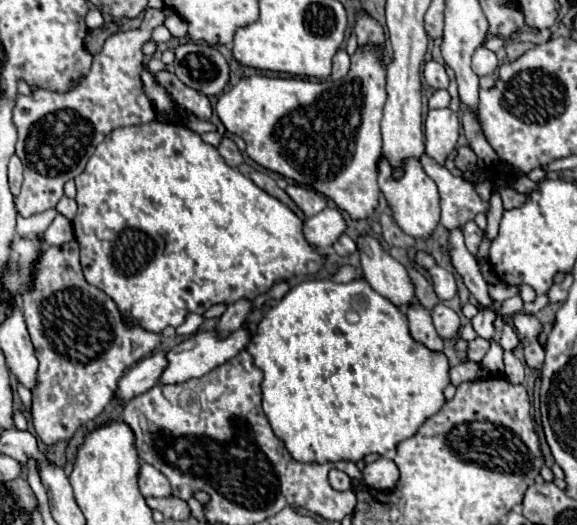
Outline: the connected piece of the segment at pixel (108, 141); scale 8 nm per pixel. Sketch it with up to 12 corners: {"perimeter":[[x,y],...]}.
{"perimeter":[[158,120],[76,176],[86,282],[130,326],[254,300],[326,258]]}

